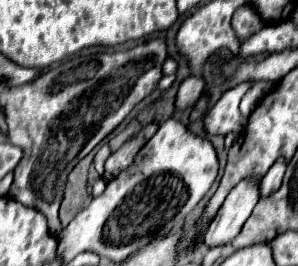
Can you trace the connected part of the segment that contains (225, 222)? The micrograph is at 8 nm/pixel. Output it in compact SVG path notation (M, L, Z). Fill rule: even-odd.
M246 177L244 181L240 181L228 193L224 205L218 209L216 217L212 219L206 233L206 245L208 247L230 245L230 241L240 233L242 225L250 217L258 199L260 199L260 179Z

